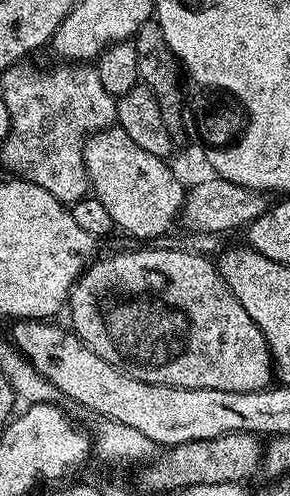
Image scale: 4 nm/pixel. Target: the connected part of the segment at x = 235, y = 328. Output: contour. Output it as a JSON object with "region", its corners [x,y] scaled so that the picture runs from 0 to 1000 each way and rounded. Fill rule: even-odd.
{"region":[[[466,498],[438,502],[428,510],[383,510],[345,526],[317,524],[276,550],[269,565],[245,581],[224,613],[228,629],[245,629],[245,655],[262,679],[310,700],[362,732],[390,732],[417,748],[486,764],[500,772],[541,772],[583,780],[652,780],[655,784],[731,784],[734,788],[886,788],[924,782],[941,768],[941,730],[934,710],[921,700],[921,685],[859,643],[859,627],[817,611],[817,603],[769,569],[769,556],[752,546],[745,528],[724,516],[666,512],[652,504],[607,498],[607,502],[521,502],[534,498]]]}

